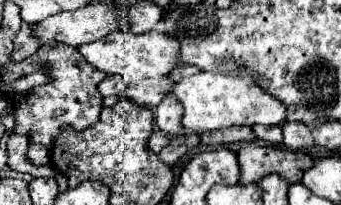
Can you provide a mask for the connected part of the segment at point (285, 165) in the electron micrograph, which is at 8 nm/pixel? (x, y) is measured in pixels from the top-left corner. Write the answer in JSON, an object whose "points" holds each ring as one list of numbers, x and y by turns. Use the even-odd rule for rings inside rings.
{"points":[[246,145,238,153,240,185,258,183,264,175,276,173,288,183,300,183,302,173,314,165,314,159,304,151,290,151,280,147]]}

